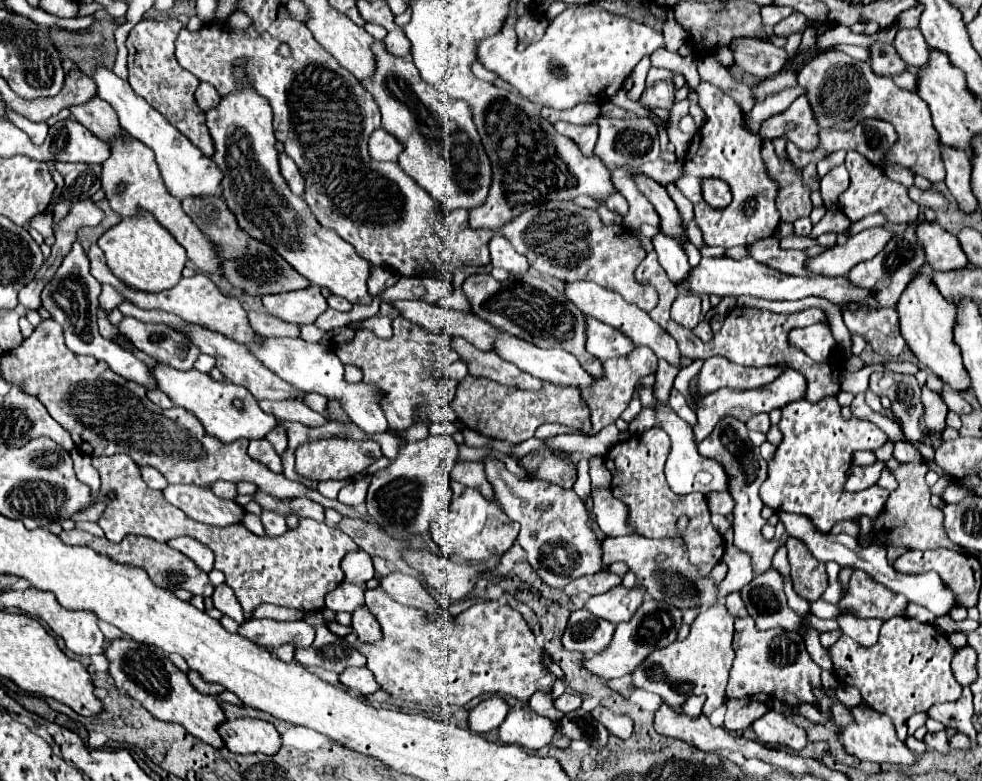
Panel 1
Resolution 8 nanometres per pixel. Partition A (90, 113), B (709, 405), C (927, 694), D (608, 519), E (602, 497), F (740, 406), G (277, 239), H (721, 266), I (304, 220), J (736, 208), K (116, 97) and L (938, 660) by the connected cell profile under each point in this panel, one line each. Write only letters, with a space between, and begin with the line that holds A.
A
B F
C L
D E
G I
H
J
K

